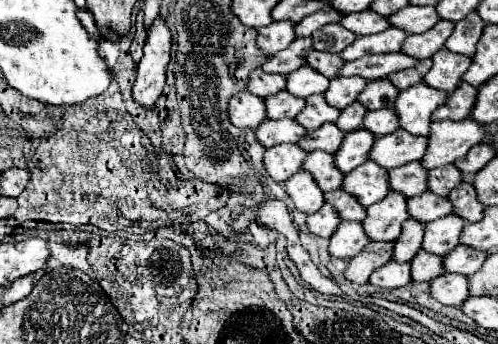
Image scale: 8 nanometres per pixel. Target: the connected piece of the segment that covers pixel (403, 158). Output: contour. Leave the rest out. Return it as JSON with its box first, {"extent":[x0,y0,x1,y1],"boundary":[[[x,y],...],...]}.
{"extent":[368,128,428,170],"boundary":[[[398,128],[396,132],[374,140],[374,148],[370,148],[368,160],[390,170],[408,164],[412,160],[420,160],[426,154],[426,146],[428,138],[412,136],[410,132]]]}

